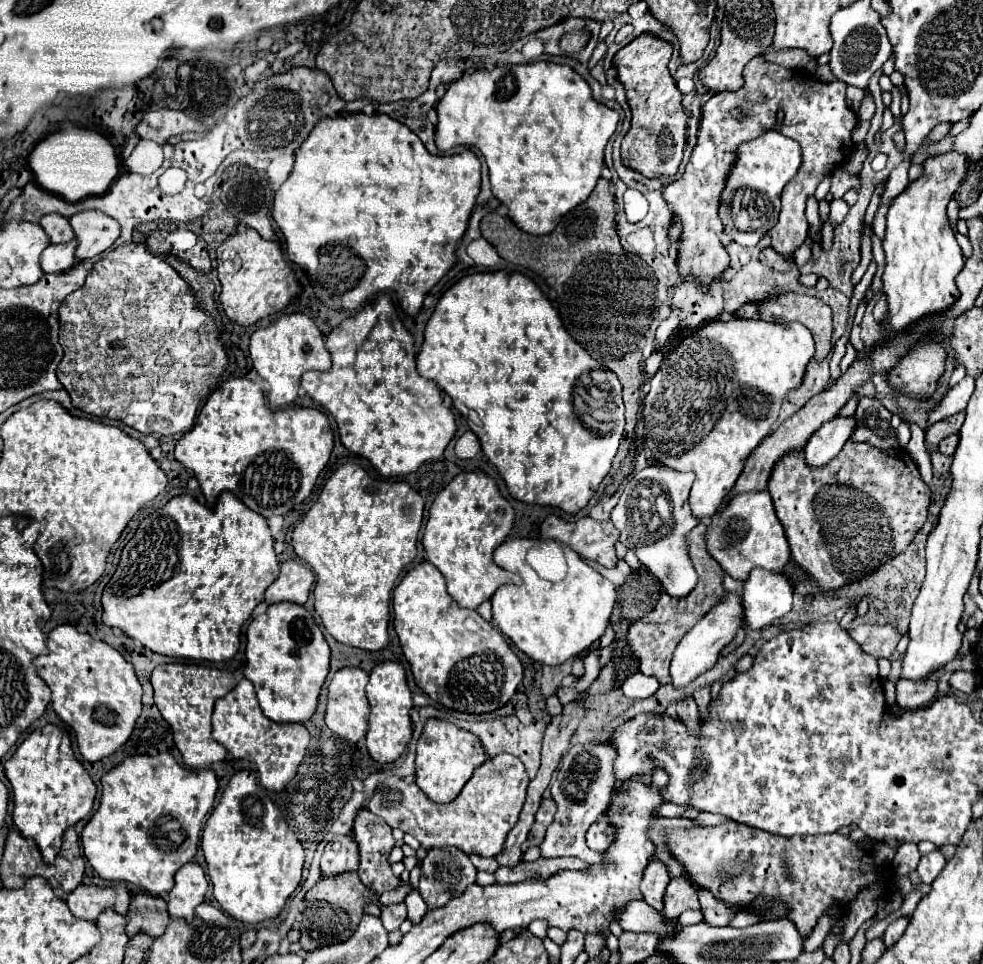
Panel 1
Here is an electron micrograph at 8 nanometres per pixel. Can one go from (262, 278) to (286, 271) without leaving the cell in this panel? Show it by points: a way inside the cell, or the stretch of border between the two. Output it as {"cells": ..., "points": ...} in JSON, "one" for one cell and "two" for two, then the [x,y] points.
{"cells":"one","points":[[274,272]]}

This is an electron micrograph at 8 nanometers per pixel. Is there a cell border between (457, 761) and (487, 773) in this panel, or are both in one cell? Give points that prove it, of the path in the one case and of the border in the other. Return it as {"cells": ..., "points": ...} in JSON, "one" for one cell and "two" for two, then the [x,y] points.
{"cells":"two","points":[[415,782],[432,802],[447,804],[460,794],[466,782],[474,775],[476,768],[481,766],[489,757]]}

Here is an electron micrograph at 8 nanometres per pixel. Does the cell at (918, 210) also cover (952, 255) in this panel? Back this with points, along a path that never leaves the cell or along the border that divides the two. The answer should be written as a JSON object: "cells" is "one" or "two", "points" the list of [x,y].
{"cells":"one","points":[[923,245],[943,257]]}

